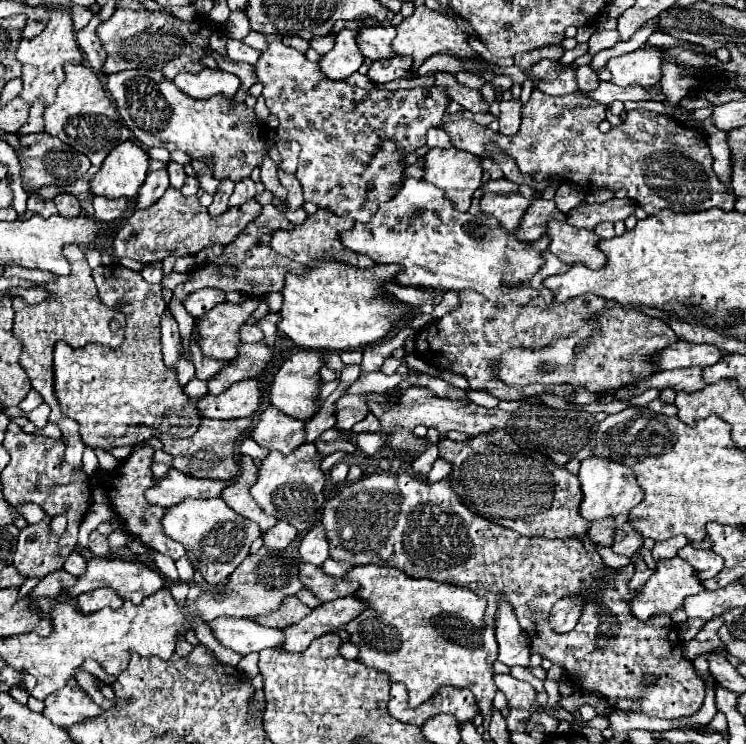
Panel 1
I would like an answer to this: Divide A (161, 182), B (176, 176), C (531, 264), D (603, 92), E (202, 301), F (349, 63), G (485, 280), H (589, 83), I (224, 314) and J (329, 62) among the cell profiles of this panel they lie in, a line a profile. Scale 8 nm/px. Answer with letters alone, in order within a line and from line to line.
A
B
C G
D
E
F J
H
I

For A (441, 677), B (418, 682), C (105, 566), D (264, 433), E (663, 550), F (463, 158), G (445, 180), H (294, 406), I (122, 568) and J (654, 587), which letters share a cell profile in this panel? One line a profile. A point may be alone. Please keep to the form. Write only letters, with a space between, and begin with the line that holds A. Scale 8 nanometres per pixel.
A B
C I
D
E
F G
H
J

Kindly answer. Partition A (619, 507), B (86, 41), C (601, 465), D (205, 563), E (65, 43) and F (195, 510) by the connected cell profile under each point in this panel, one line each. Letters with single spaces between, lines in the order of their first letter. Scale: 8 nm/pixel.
A C
B
D F
E

